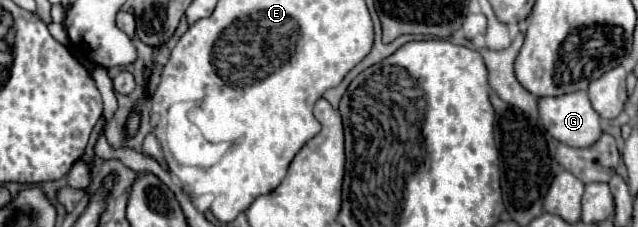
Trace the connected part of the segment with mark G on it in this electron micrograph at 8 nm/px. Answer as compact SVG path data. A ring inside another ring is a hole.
M578 90L576 94L562 94L560 98L540 98L538 112L548 134L552 134L558 142L564 142L568 146L578 146L578 148L592 146L602 134L602 120L592 110L590 98L584 90Z

